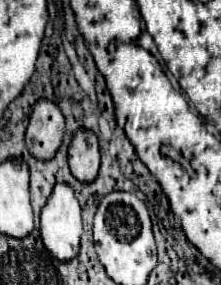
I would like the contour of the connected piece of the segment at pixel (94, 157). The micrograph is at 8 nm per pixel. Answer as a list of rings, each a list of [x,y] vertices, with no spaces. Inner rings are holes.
[[[79,129],[69,145],[69,167],[79,183],[91,183],[99,173],[99,141],[97,135]]]

